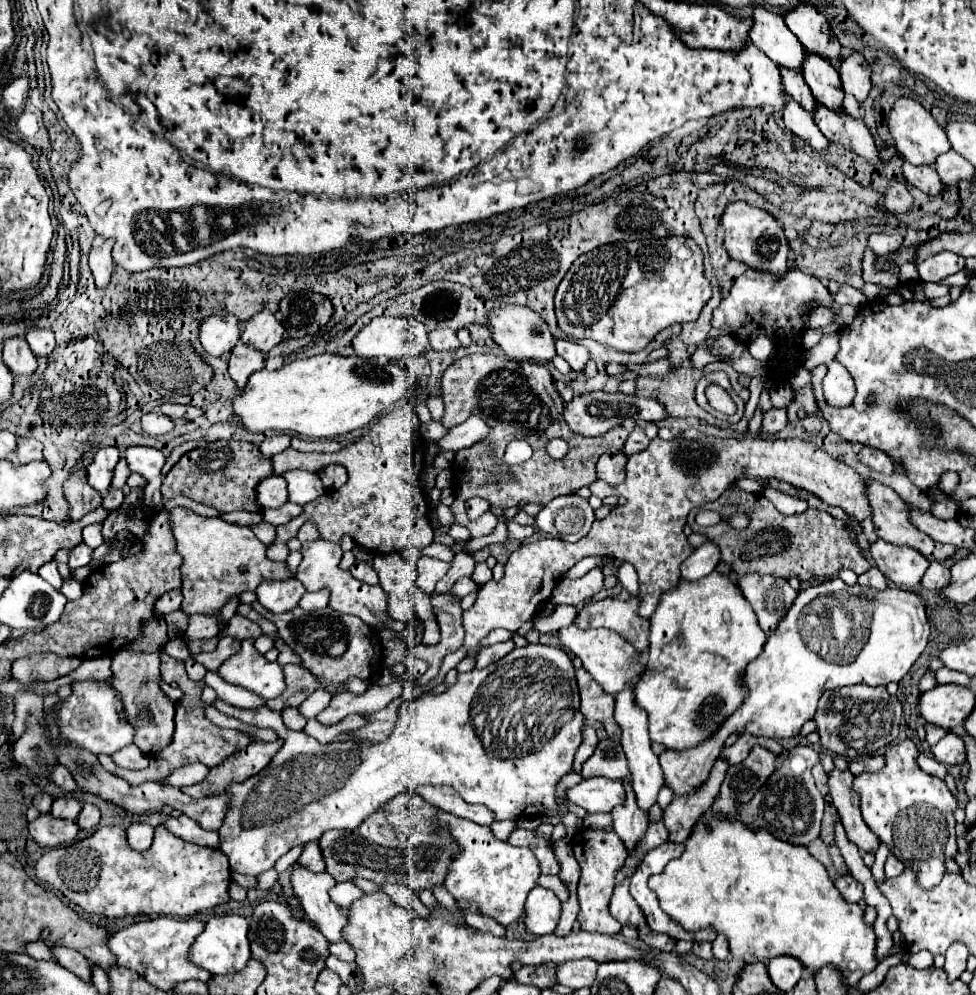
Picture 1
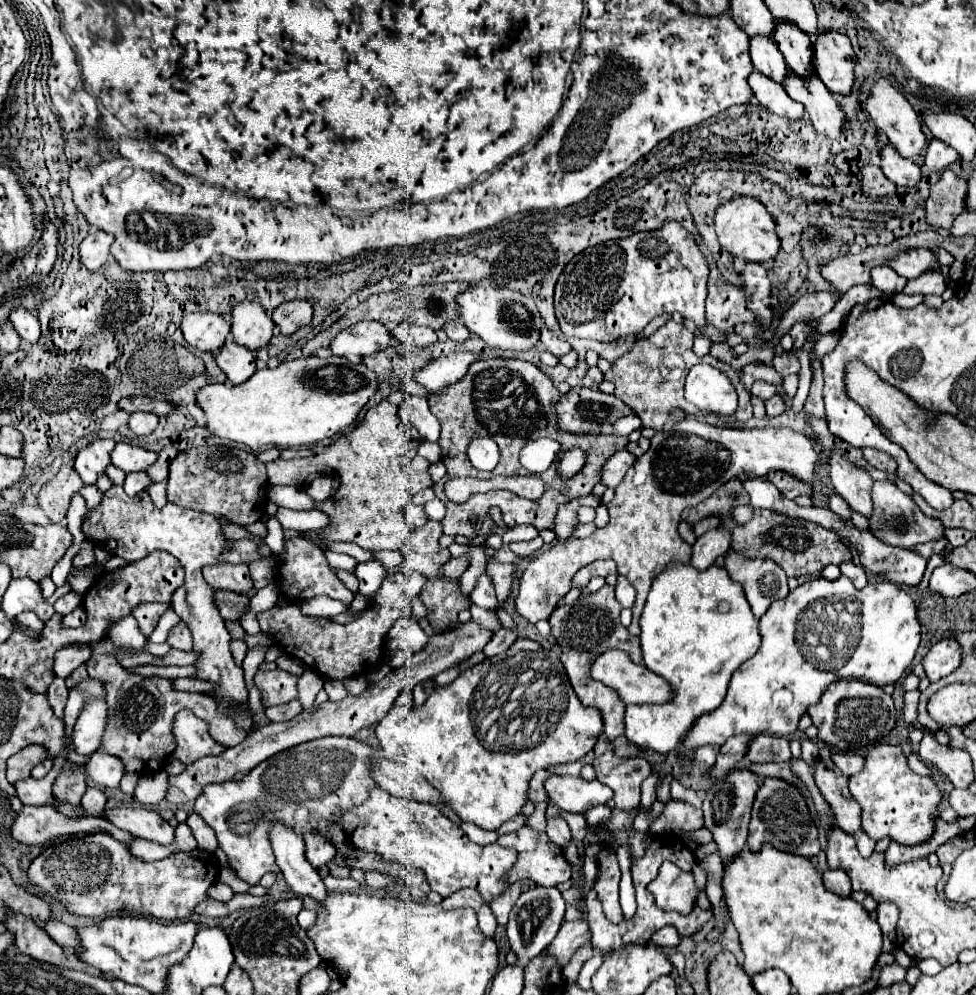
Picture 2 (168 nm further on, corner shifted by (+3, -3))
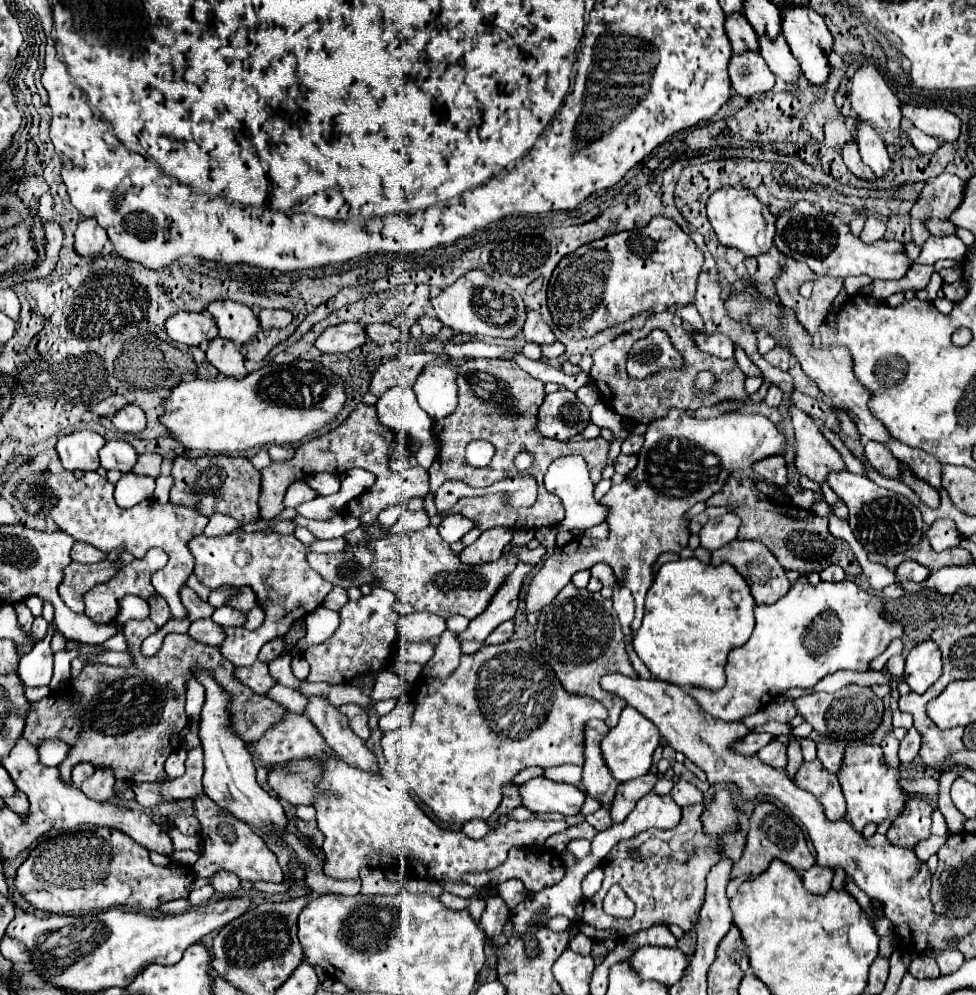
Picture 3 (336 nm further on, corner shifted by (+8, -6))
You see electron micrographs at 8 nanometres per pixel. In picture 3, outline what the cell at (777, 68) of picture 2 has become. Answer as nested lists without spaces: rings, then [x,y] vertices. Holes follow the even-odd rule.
[[[726,16],[724,30],[728,34],[728,40],[734,52],[746,52],[746,50],[758,52],[756,32],[744,16]]]

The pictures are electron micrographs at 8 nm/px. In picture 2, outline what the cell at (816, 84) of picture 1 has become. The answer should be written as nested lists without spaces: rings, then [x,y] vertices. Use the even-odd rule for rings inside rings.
[[[779,21],[775,31],[777,33],[773,39],[779,45],[779,51],[783,53],[791,73],[797,73],[799,77],[811,77],[815,69],[813,69],[813,43],[809,35],[801,33],[801,29],[785,21]]]

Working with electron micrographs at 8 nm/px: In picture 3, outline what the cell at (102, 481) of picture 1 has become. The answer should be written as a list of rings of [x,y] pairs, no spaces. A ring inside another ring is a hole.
[[[80,430],[62,436],[56,444],[56,452],[66,470],[98,470],[98,450],[104,444],[106,440],[100,434]]]

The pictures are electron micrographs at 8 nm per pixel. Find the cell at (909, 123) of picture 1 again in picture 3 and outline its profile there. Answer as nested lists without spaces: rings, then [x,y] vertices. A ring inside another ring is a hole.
[[[862,64],[852,78],[852,110],[874,128],[898,130],[902,112],[900,100],[872,64]]]

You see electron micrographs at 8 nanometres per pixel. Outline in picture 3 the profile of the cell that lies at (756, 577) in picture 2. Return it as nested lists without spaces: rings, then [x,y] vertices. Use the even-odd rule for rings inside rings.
[[[736,538],[736,540],[724,544],[722,548],[718,548],[716,552],[710,552],[712,566],[720,566],[722,562],[732,564],[746,578],[746,582],[750,582],[750,590],[752,590],[756,604],[772,604],[778,598],[782,598],[784,592],[788,592],[788,588],[790,588],[790,582],[786,578],[786,570],[780,568],[780,564],[772,556],[772,552],[768,552],[768,548],[764,548],[764,544],[760,544],[758,540]]]

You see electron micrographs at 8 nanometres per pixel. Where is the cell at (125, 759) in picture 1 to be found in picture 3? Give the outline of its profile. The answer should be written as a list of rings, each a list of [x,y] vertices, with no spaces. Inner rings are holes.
[[[88,762],[76,764],[76,766],[72,768],[72,784],[74,784],[74,786],[80,786],[92,772],[94,772],[94,766],[92,766],[92,764],[88,764]]]

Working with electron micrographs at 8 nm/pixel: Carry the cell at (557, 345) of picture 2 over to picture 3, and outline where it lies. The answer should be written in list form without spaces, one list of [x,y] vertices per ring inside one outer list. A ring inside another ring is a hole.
[[[526,310],[526,322],[522,328],[526,340],[536,342],[536,344],[544,344],[544,342],[554,342],[554,334],[550,330],[550,326],[542,320],[542,316],[534,310]]]

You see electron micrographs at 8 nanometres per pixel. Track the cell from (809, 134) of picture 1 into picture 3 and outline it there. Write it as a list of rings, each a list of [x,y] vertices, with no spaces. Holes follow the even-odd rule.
[[[758,52],[732,54],[732,60],[728,62],[728,76],[734,92],[746,98],[774,88],[774,76]]]

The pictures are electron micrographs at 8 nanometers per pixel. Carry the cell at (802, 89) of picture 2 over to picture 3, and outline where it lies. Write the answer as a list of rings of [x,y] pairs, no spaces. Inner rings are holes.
[[[758,36],[760,40],[760,54],[768,62],[774,76],[782,78],[786,84],[796,84],[800,74],[800,64],[792,56],[784,36],[776,36],[776,40],[768,40],[766,36]]]

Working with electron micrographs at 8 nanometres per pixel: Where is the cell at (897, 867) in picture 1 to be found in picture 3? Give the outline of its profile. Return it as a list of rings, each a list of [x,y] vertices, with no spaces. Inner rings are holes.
[[[908,798],[908,804],[904,806],[900,820],[894,820],[886,832],[888,840],[896,846],[914,848],[918,840],[928,838],[932,812],[934,812],[934,808],[926,800]]]

